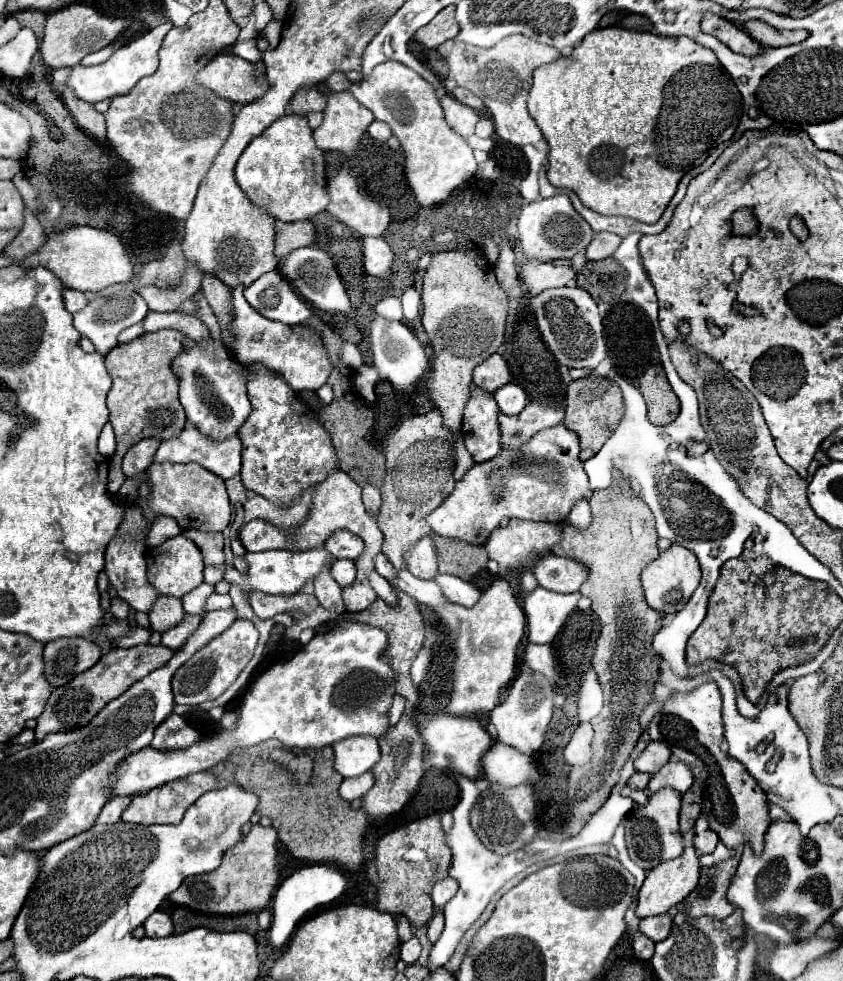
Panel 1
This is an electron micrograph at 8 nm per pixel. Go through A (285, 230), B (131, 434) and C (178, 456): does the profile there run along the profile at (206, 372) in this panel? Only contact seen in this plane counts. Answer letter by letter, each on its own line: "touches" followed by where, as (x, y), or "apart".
A: apart
B: touches (178, 381)
C: touches (207, 434)

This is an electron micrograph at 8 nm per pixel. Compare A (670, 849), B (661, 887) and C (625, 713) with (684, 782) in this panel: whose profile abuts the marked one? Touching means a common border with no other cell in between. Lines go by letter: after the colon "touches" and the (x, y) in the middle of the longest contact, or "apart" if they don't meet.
A: touches (671, 787)
B: apart
C: apart

